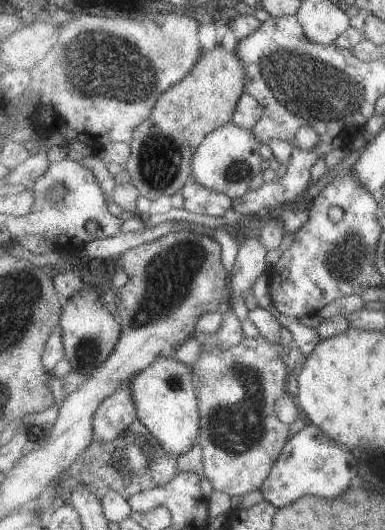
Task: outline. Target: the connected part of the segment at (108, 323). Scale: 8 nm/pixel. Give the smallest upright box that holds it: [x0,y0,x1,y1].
[60,286,123,379]

